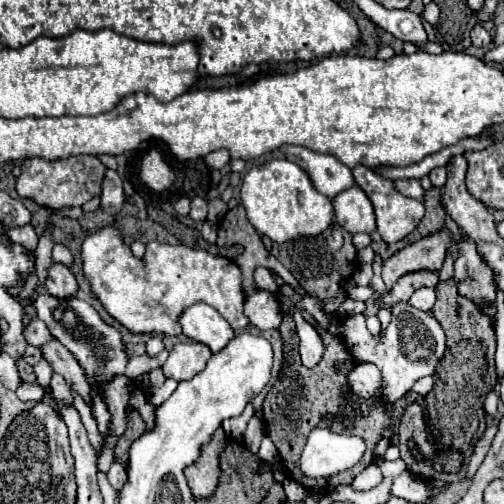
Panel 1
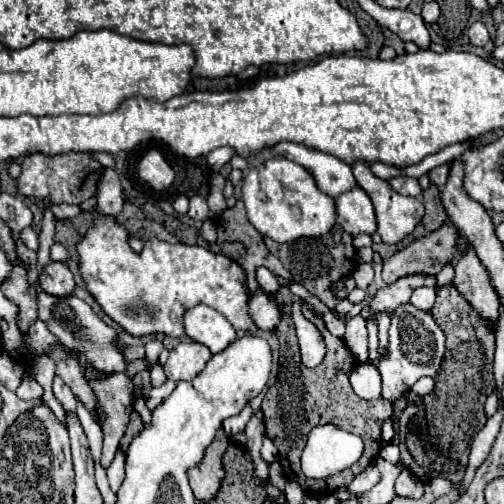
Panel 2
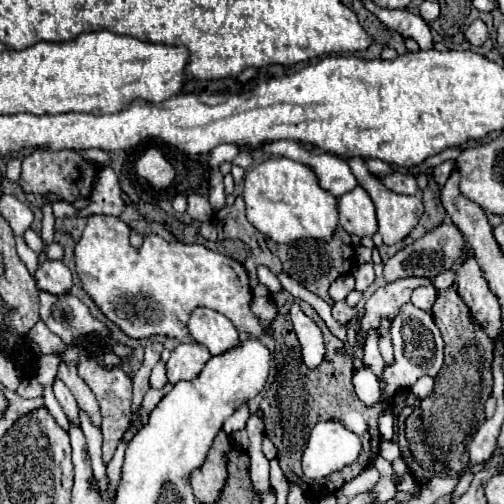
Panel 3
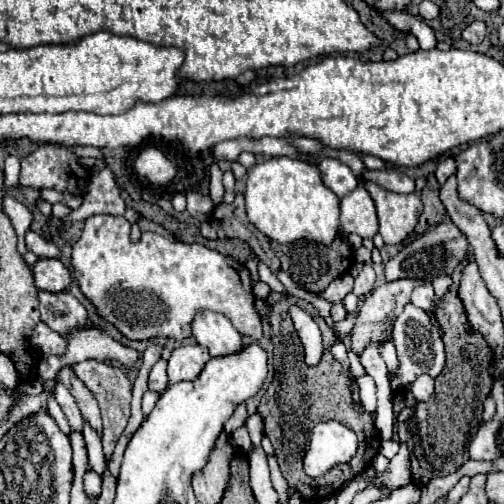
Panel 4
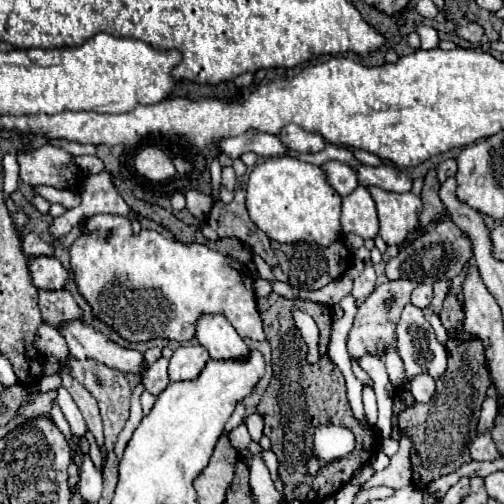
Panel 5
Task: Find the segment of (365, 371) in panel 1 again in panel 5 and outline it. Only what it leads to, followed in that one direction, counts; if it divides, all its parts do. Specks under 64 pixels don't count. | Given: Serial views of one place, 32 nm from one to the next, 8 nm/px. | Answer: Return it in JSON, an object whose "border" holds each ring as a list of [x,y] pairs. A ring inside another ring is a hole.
{"border":[[[364,386],[364,414],[366,414],[368,426],[370,426],[370,428],[376,428],[376,422],[378,422],[376,396],[374,396],[374,390],[368,388],[368,386]]]}

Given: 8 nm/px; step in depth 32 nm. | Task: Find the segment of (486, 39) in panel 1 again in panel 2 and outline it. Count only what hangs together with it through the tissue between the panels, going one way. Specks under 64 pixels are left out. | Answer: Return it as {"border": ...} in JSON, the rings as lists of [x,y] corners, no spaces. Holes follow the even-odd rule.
{"border":[[[480,20],[474,22],[474,24],[468,28],[468,38],[470,38],[470,44],[474,44],[474,46],[484,46],[484,44],[490,40],[488,30],[486,30],[486,26],[484,26]]]}

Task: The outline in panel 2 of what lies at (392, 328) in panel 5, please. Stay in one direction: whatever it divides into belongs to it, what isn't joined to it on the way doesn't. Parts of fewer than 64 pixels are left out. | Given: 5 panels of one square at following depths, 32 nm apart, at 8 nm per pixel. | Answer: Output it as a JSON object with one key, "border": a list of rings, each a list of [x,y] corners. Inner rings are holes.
{"border":[[[404,276],[396,280],[394,284],[376,290],[376,294],[368,302],[368,308],[372,312],[370,318],[376,320],[380,312],[392,314],[398,306],[410,302],[412,292],[420,286],[436,286],[436,278],[434,276]]]}

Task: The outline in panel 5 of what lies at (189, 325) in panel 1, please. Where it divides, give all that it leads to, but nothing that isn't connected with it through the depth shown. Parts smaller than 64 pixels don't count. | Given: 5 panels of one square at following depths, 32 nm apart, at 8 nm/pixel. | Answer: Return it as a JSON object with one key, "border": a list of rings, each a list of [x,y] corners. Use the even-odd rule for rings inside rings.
{"border":[[[202,316],[196,324],[196,338],[210,352],[212,360],[246,360],[250,354],[224,316]]]}

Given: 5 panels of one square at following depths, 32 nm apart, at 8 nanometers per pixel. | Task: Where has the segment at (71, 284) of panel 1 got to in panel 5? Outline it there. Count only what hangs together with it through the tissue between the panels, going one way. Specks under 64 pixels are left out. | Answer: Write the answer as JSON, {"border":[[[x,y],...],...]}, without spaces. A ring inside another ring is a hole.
{"border":[[[36,256],[28,260],[32,284],[44,290],[62,290],[68,282],[68,272],[54,256]]]}

